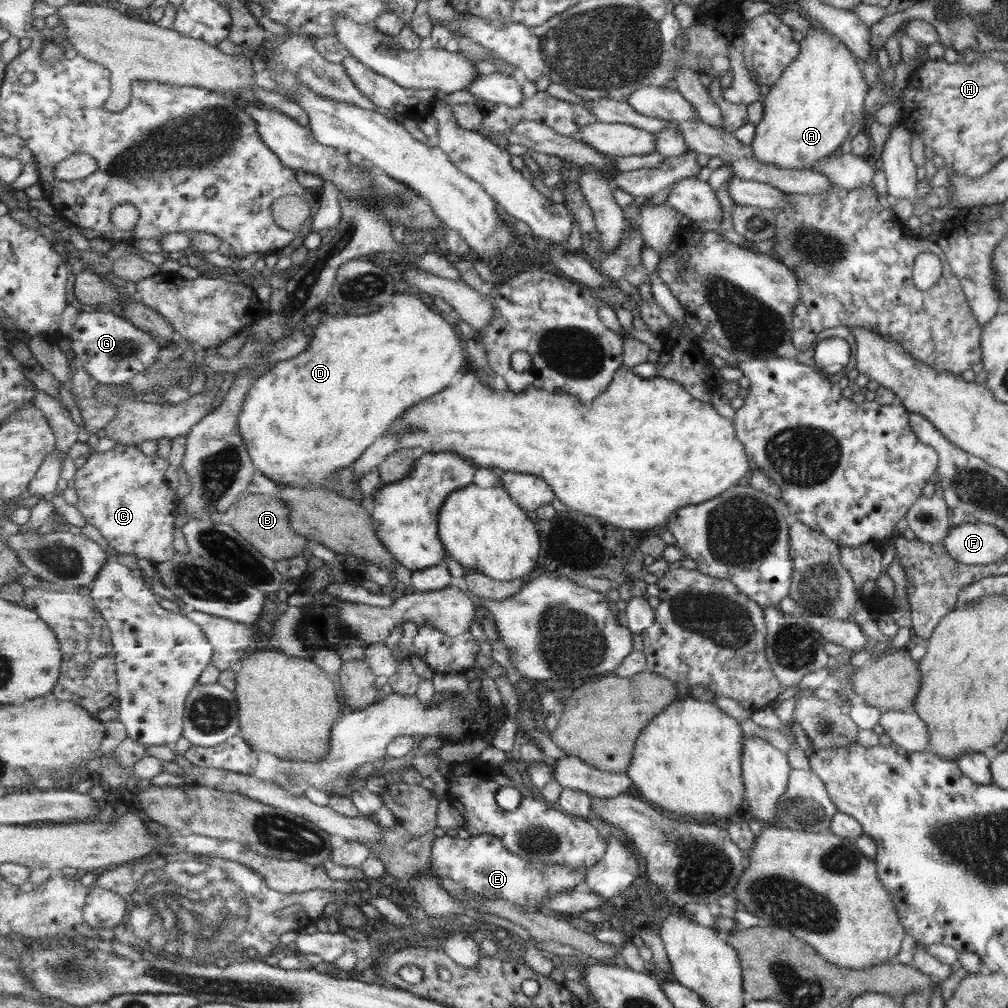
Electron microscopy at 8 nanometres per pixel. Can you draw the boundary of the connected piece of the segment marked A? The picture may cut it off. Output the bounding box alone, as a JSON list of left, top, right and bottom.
[749,27,867,168]

